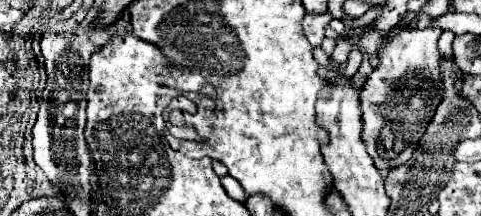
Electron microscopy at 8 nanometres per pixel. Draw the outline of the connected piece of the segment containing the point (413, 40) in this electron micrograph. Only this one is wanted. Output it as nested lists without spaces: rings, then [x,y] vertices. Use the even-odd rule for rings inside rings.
[[[399,29],[389,37],[387,47],[379,51],[379,65],[373,69],[371,77],[365,81],[361,91],[361,111],[365,111],[365,127],[361,133],[361,139],[375,161],[375,167],[381,173],[389,173],[391,169],[403,165],[413,149],[417,147],[423,129],[427,127],[427,121],[431,119],[431,113],[435,113],[435,105],[439,103],[439,93],[443,91],[441,77],[439,77],[439,51],[437,51],[437,39],[441,35],[441,29]]]

